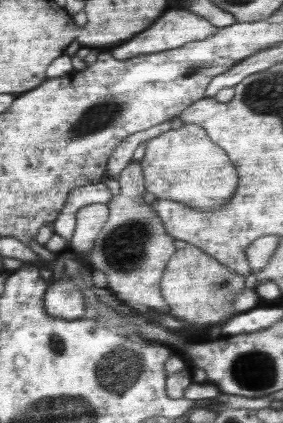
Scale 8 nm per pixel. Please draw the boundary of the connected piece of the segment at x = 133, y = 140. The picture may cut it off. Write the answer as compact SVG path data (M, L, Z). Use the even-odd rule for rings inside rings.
M172 118L168 119L168 121L164 121L164 123L160 125L155 125L154 127L126 137L123 143L120 143L120 145L112 151L112 155L105 166L106 173L104 173L104 178L110 177L118 179L124 167L132 160L132 155L134 155L136 148L140 147L142 143L146 143L149 139L158 137L161 133L166 133L168 130L172 129L172 127L170 127L170 122L172 122Z

